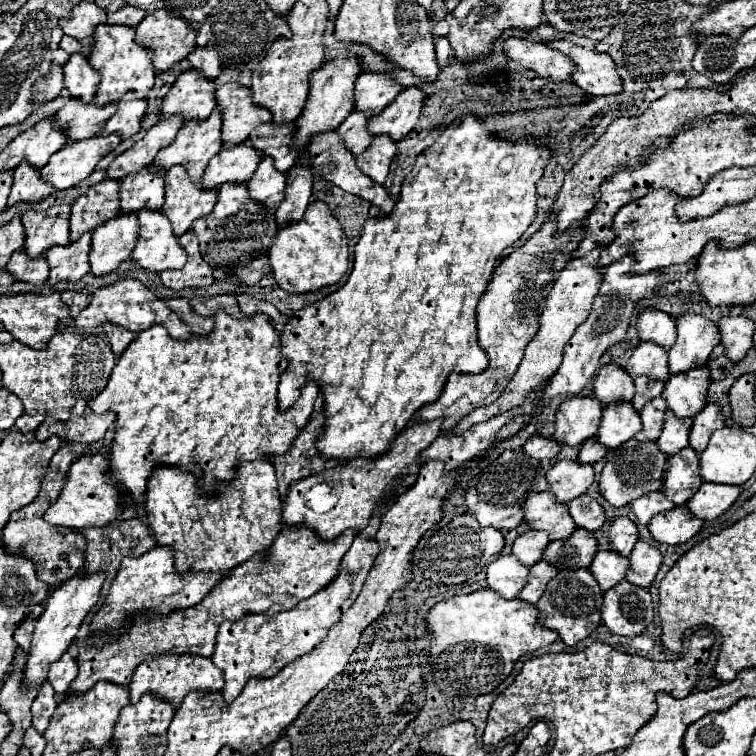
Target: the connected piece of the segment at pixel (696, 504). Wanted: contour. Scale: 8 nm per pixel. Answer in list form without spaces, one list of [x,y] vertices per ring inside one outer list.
[[[702,483],[700,489],[686,501],[688,511],[702,519],[702,521],[712,521],[718,515],[722,515],[740,495],[738,487],[728,487],[720,483]]]

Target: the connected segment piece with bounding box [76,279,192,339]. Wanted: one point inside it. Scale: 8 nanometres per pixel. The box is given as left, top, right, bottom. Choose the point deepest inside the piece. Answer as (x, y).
(127, 302)

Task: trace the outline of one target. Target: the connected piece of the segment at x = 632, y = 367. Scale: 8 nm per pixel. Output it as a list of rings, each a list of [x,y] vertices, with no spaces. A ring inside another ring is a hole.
[[[644,343],[634,349],[632,357],[626,363],[626,373],[636,379],[640,375],[646,375],[650,379],[662,379],[666,381],[670,371],[668,371],[668,357],[662,347],[656,347],[656,343]]]

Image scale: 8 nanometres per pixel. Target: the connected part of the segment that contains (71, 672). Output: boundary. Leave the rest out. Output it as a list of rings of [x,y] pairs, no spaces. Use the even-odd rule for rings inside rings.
[[[66,651],[56,663],[52,663],[52,667],[50,667],[50,671],[48,671],[48,681],[52,683],[52,687],[54,687],[54,691],[58,693],[58,695],[62,695],[66,689],[68,689],[68,685],[72,683],[72,679],[78,675],[78,665],[76,665],[76,661],[70,657],[70,653]]]

